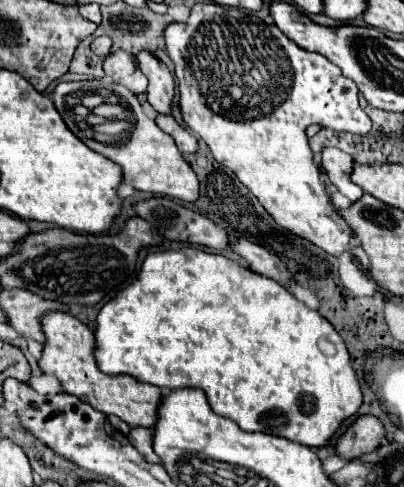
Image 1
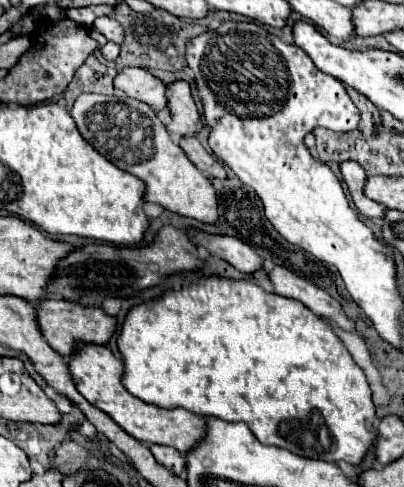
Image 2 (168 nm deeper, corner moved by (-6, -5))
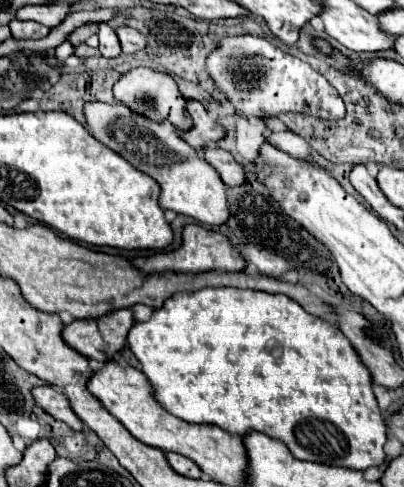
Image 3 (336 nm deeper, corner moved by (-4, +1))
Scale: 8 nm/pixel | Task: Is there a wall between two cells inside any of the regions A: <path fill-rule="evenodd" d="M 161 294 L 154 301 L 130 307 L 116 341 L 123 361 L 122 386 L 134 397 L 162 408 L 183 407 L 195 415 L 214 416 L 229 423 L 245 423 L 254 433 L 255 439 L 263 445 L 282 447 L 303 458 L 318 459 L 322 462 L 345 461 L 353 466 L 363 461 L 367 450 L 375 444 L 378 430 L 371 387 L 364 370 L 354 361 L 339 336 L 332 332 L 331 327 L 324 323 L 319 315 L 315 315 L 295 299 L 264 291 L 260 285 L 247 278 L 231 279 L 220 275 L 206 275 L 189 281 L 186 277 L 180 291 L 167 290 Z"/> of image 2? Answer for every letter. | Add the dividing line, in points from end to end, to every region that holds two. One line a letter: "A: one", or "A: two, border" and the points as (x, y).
A: one

